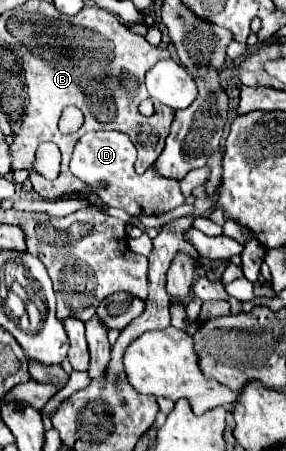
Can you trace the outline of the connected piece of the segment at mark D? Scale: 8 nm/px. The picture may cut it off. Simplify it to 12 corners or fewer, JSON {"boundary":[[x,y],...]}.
{"boundary":[[126,133],[78,141],[70,171],[106,207],[158,217],[184,203],[174,179],[134,171]]}

